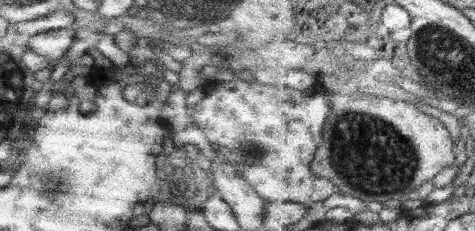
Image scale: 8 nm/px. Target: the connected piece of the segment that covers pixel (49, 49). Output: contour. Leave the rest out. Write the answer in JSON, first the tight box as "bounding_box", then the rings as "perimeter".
{"bounding_box":[28,26,74,60],"perimeter":[[[71,26],[37,33],[29,37],[28,50],[48,60],[59,60],[73,41],[74,29]]]}

